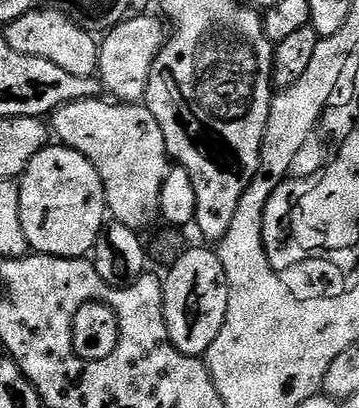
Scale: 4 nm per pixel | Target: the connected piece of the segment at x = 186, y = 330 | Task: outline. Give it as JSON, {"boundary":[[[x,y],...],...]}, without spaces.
{"boundary":[[[192,247],[185,255],[178,256],[176,264],[169,269],[168,276],[163,276],[162,279],[168,340],[182,354],[197,357],[207,356],[210,345],[214,345],[226,321],[228,308],[226,269],[222,269],[222,261],[215,250],[204,247]]]}

